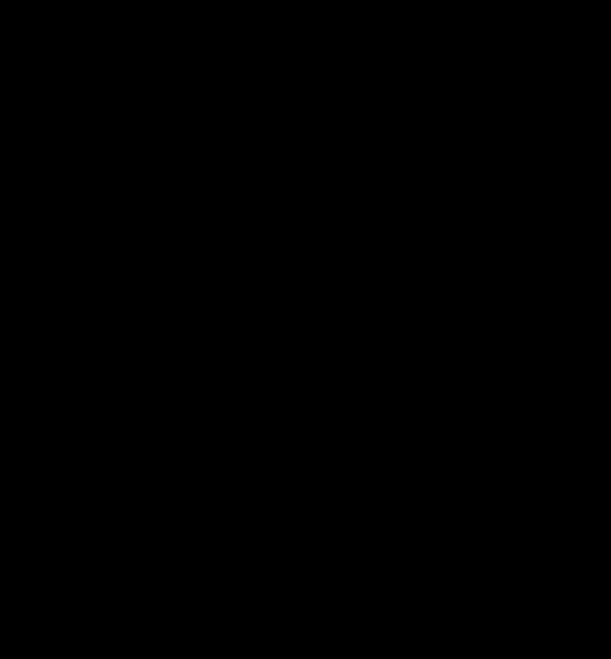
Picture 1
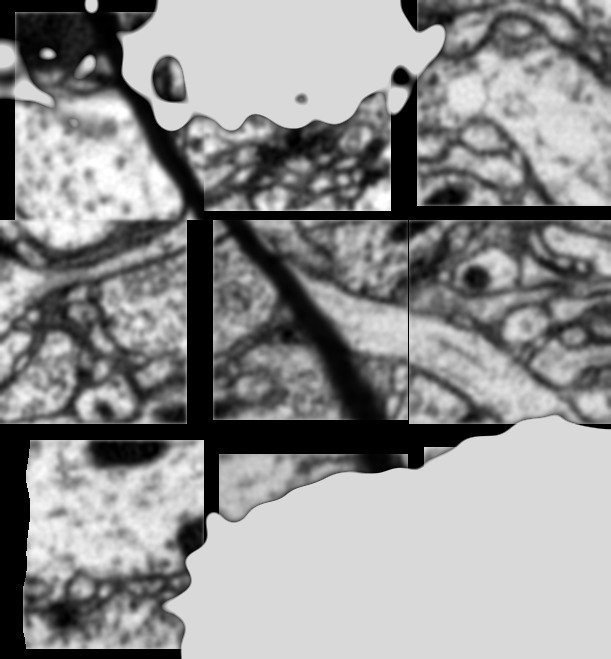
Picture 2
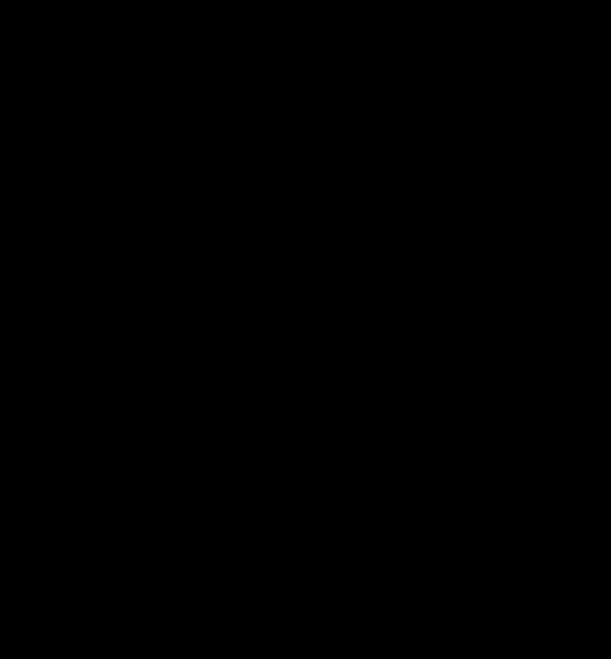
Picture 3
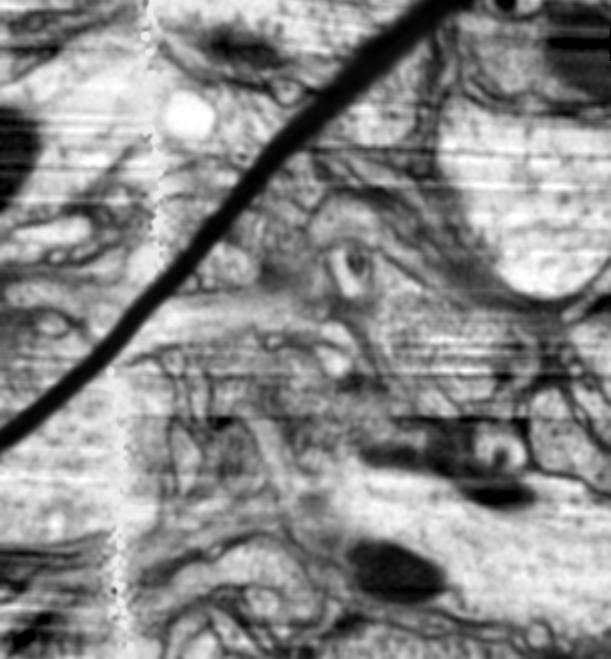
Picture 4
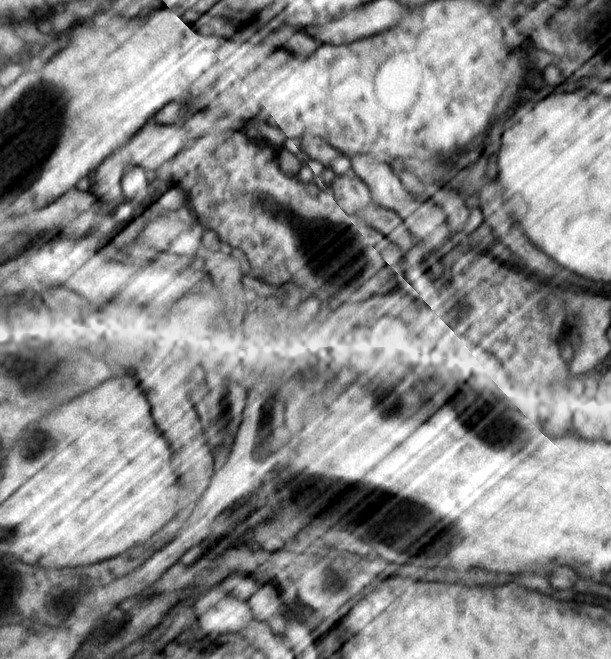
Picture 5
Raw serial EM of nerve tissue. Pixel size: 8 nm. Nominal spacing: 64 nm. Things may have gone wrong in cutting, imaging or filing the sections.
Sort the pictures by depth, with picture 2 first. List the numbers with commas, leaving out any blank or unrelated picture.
2, 4, 5

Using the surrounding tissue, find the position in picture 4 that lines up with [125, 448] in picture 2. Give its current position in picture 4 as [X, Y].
[515, 498]

